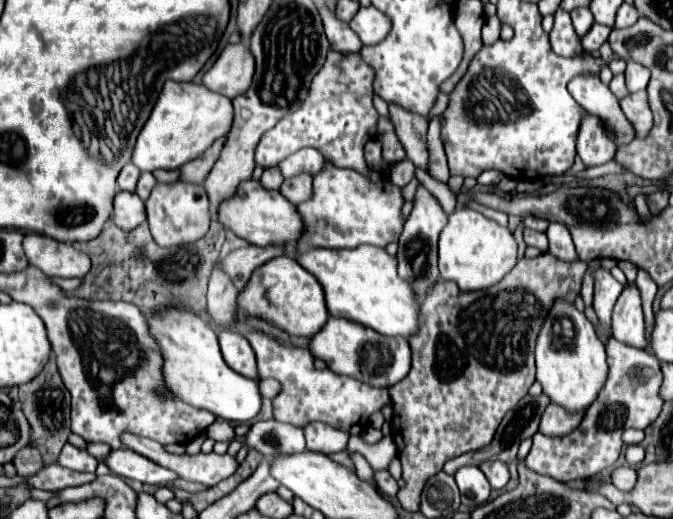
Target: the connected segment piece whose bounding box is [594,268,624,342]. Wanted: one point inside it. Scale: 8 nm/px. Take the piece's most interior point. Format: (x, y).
(606, 290)

